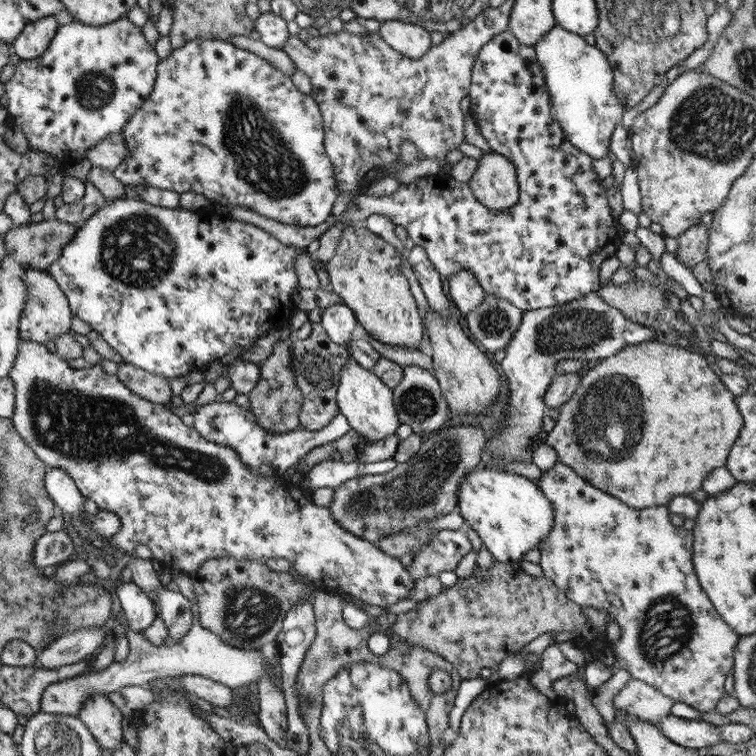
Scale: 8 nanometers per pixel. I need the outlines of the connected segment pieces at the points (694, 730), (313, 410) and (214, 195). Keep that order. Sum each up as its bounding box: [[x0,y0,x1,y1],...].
[[655,714,724,749],[290,336,351,431],[114,39,340,226]]

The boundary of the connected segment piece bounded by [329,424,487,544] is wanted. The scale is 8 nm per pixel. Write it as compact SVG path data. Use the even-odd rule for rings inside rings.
M454 424L452 428L438 429L436 434L432 433L432 436L426 438L425 441L411 460L406 463L398 463L394 470L390 470L386 474L360 475L360 477L347 480L337 486L332 505L329 507L334 520L354 536L377 544L386 535L416 528L420 524L420 520L422 522L434 520L452 512L458 505L458 492L460 492L462 480L481 462L482 452L487 444L486 434L482 427Z

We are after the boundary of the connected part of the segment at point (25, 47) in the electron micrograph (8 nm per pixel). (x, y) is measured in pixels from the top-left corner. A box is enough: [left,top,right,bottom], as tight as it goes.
[14,15,58,60]

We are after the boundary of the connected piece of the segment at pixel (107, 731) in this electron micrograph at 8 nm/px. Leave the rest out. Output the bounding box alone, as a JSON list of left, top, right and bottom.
[78,691,122,750]

